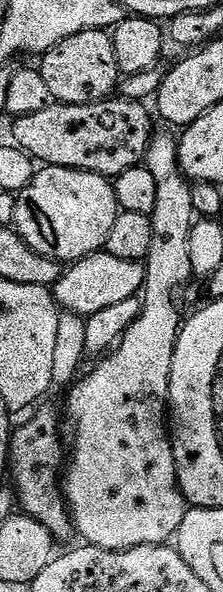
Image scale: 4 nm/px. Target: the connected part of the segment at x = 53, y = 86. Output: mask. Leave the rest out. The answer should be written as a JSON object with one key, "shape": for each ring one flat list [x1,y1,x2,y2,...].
{"shape":[[107,30,81,31,77,35,69,36,43,54,41,61,45,85,49,87,52,99,56,102,105,102,116,93,121,82,117,52,113,52,113,40]]}

